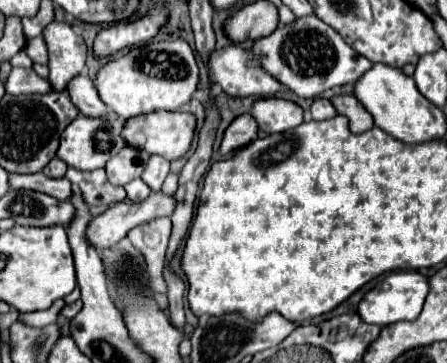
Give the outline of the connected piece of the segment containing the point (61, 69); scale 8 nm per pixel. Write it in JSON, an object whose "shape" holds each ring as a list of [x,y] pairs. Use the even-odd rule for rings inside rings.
{"shape":[[[52,21],[42,31],[48,45],[48,69],[50,83],[56,91],[66,89],[68,81],[76,77],[86,61],[86,45],[80,35],[72,31],[68,23]]]}

